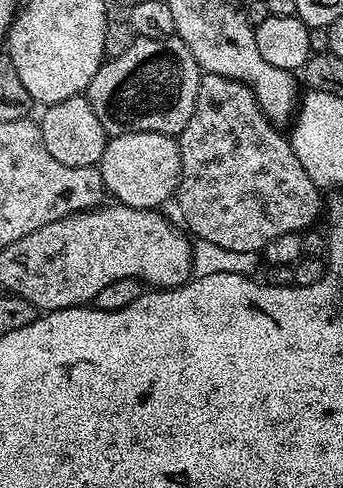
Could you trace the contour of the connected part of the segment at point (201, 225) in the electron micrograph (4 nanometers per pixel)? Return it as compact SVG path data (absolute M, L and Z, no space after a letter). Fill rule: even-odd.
M204 73L200 77L193 116L189 116L185 128L177 135L179 155L181 156L181 172L179 173L179 187L175 189L173 195L174 201L179 201L179 214L183 217L184 222L182 222L182 225L195 238L209 240L213 244L218 244L220 248L229 248L233 252L263 252L266 246L271 244L275 238L286 233L299 234L316 225L315 217L318 214L320 217L321 214L321 198L319 202L320 187L316 186L309 176L309 172L305 172L305 168L301 168L301 160L297 160L290 141L284 135L282 138L275 130L278 129L264 118L262 110L260 110L259 105L256 104L251 96L251 91L242 82L237 81L235 78L226 78L225 76L208 73Z

